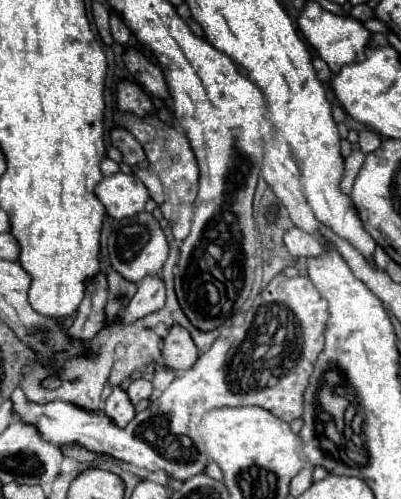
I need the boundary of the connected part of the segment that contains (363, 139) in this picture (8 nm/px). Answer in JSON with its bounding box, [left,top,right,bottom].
[359,131,381,153]

